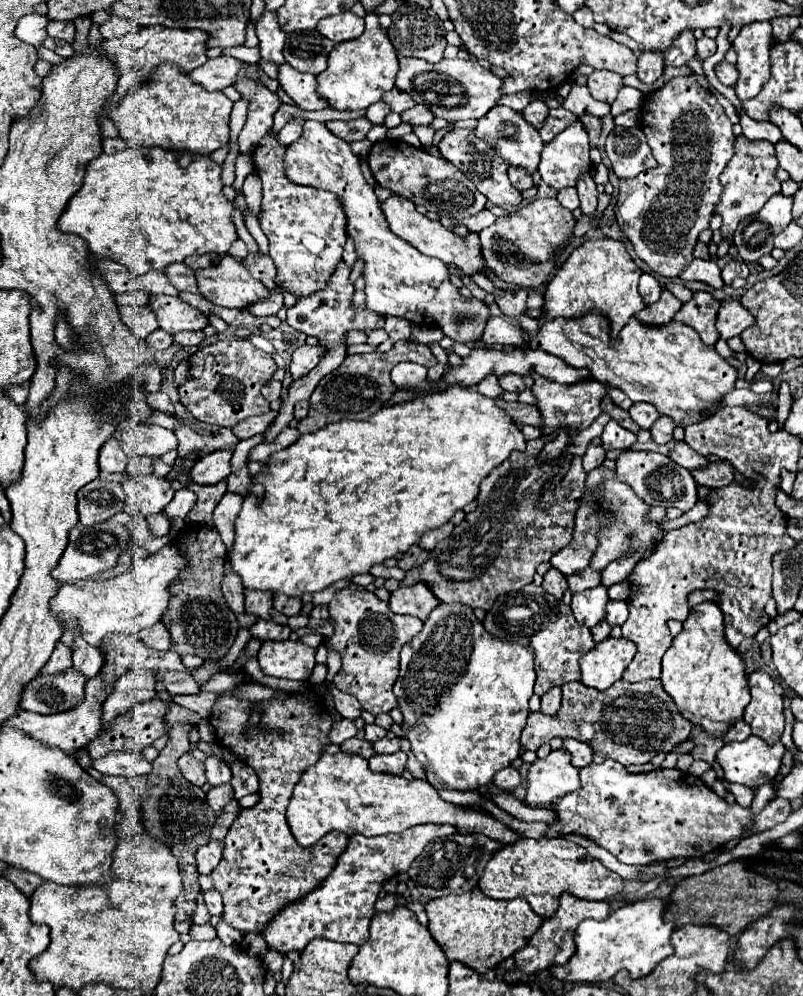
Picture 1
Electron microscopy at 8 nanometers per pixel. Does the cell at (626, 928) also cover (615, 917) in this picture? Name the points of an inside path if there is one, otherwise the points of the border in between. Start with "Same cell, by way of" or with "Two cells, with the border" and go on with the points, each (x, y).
Same cell, by way of (617, 927)

